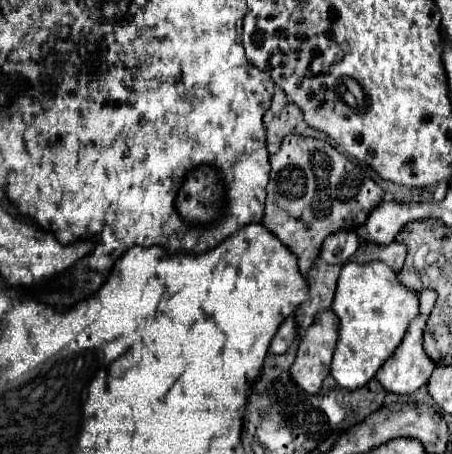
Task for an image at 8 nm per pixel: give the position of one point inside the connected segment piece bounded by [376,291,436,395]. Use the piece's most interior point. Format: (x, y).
(409, 367)

